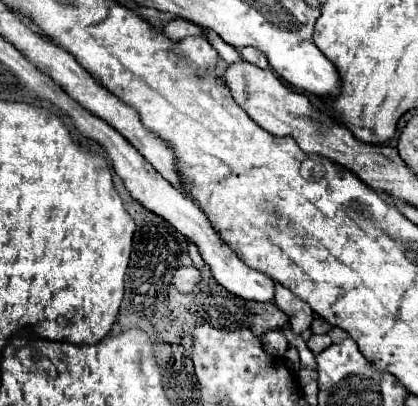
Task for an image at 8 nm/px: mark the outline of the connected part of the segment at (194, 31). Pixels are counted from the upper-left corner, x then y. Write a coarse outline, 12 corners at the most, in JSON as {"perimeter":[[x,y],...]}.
{"perimeter":[[173,19],[163,31],[179,41],[187,35],[205,35],[201,27]]}

